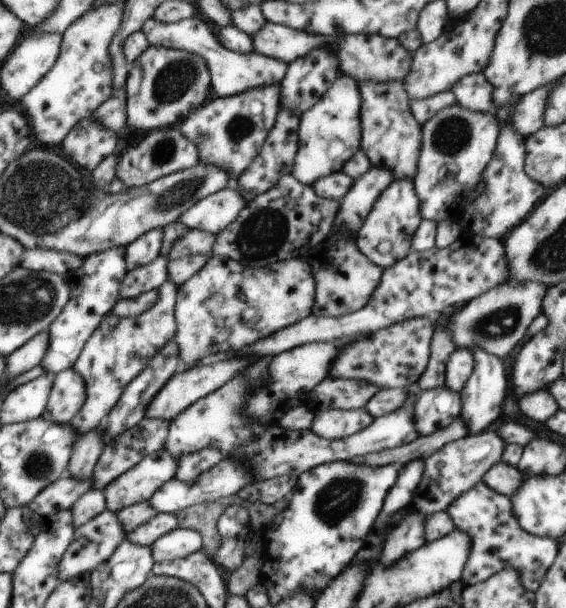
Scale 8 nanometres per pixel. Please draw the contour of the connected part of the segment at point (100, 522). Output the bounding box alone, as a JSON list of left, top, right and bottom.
[59,510,126,580]

